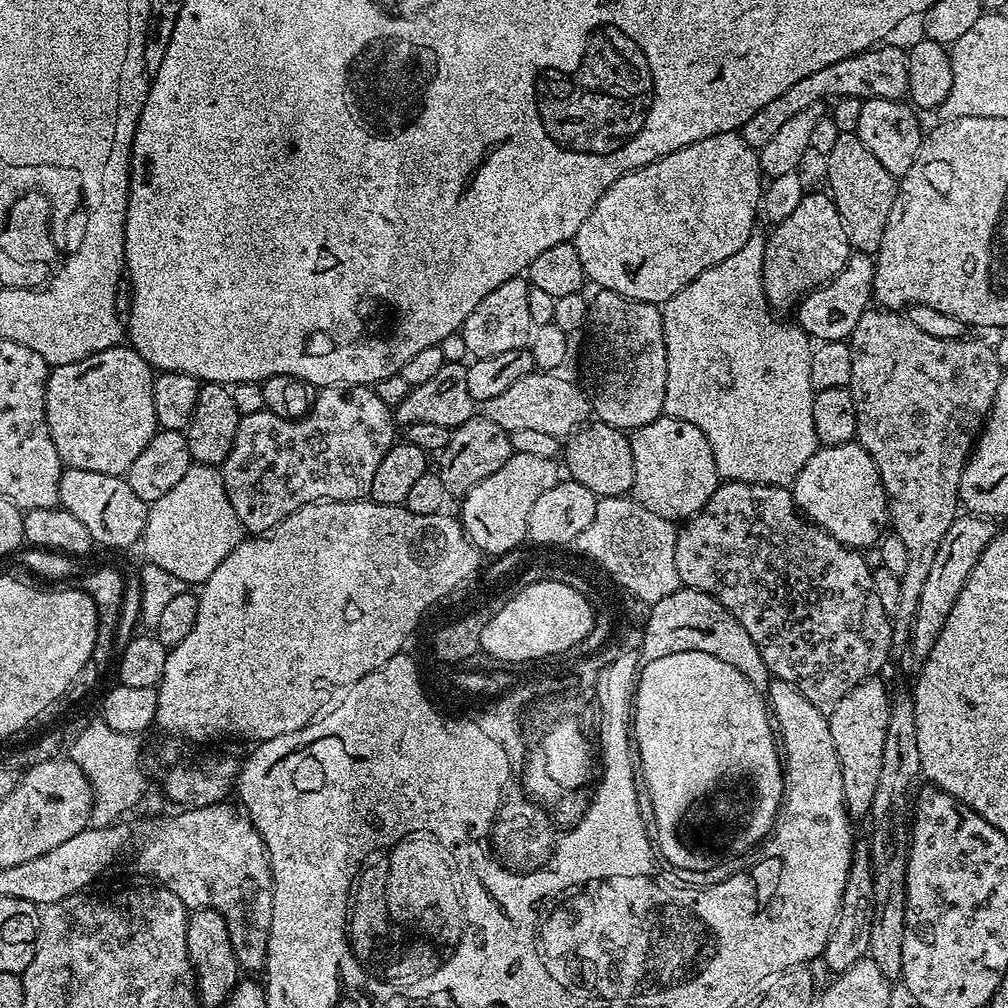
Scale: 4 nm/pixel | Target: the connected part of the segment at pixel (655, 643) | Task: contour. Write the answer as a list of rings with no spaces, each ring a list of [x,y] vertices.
[[[681,586],[672,594],[672,600],[664,600],[660,608],[652,612],[652,624],[648,624],[648,632],[644,639],[644,651],[641,661],[647,656],[666,658],[666,654],[678,654],[679,652],[701,652],[702,654],[714,654],[714,658],[734,666],[738,674],[746,674],[749,678],[768,672],[766,662],[762,662],[762,654],[758,654],[758,646],[750,634],[710,594],[702,594],[693,588]]]

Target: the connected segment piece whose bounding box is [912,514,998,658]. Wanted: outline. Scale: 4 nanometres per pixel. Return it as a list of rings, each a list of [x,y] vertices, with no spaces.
[[[971,514],[957,515],[956,520],[946,530],[946,538],[942,538],[942,546],[938,546],[938,554],[934,554],[934,566],[930,566],[930,574],[922,586],[922,598],[918,600],[918,610],[912,619],[912,654],[923,658],[930,654],[934,642],[938,642],[938,634],[942,634],[942,626],[946,626],[946,618],[950,618],[950,610],[954,610],[954,602],[958,602],[958,594],[962,594],[964,583],[974,570],[982,550],[996,537],[998,528],[991,519]]]

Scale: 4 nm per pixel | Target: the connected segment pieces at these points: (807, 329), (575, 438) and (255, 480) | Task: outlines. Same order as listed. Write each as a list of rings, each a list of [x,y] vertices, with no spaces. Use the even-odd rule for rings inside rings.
[[[853,251],[848,257],[848,264],[836,277],[815,288],[800,301],[794,312],[795,323],[813,341],[847,341],[851,337],[854,326],[858,326],[858,318],[862,318],[862,314],[867,312],[873,303],[872,287],[875,273],[875,259],[867,252]]]
[[[588,422],[572,432],[562,448],[562,464],[566,472],[568,467],[567,475],[571,479],[586,486],[586,490],[590,490],[597,498],[624,498],[631,493],[634,486],[632,441],[621,429],[609,424]]]
[[[342,384],[339,386],[321,387],[316,393],[316,400],[312,404],[311,412],[307,416],[303,416],[300,420],[278,418],[273,412],[267,410],[258,414],[241,416],[240,425],[234,434],[233,448],[222,465],[226,494],[230,498],[230,506],[234,506],[234,514],[238,514],[238,522],[240,523],[241,529],[248,534],[267,534],[276,525],[281,524],[290,514],[294,514],[294,510],[298,510],[307,504],[319,504],[321,500],[369,499],[372,495],[372,487],[374,486],[374,474],[378,470],[378,465],[382,463],[382,458],[386,458],[386,454],[392,449],[397,436],[398,428],[394,423],[393,409],[388,408],[386,402],[382,402],[382,398],[378,398],[375,387],[367,384]]]

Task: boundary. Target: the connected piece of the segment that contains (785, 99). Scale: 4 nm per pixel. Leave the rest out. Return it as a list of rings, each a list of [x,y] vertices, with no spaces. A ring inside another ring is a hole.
[[[884,42],[867,52],[859,52],[857,56],[846,58],[842,62],[834,62],[823,70],[817,70],[810,74],[810,78],[801,78],[790,86],[790,90],[778,94],[774,102],[766,102],[750,122],[746,122],[742,129],[744,141],[752,148],[759,149],[774,138],[774,134],[794,114],[806,110],[806,106],[824,104],[833,98],[842,96],[857,96],[860,100],[873,100],[874,98],[886,98],[887,100],[904,100],[908,96],[908,83],[910,82],[910,70],[908,69],[908,53],[902,47],[895,48],[892,42]]]

